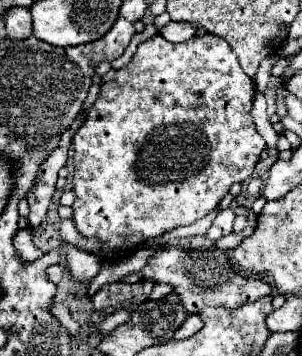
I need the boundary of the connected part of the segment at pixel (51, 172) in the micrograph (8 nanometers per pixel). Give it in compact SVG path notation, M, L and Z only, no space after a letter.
M81 114L77 116L77 120L71 124L71 128L61 136L61 144L59 148L55 148L51 152L51 156L41 164L39 168L39 174L35 178L35 184L33 188L27 192L27 202L29 202L29 228L37 228L43 220L45 220L45 214L49 210L49 204L51 204L51 198L53 198L53 192L55 192L55 182L57 182L57 172L65 166L67 162L67 150L69 150L69 144L71 144L71 138L73 134L77 132L77 128L81 126Z

